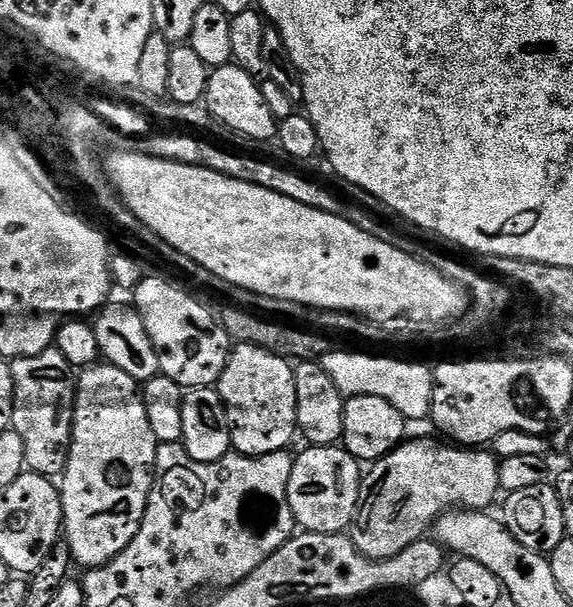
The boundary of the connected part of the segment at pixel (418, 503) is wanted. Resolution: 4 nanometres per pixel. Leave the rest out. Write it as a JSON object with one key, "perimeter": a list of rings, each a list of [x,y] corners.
{"perimeter":[[[415,440],[404,442],[399,447],[394,448],[388,456],[382,460],[374,461],[370,465],[371,473],[364,475],[361,480],[361,488],[365,495],[362,497],[359,510],[355,513],[353,527],[350,529],[349,535],[351,541],[357,546],[357,550],[368,560],[372,562],[382,562],[391,560],[394,556],[399,556],[401,550],[405,550],[409,546],[413,546],[413,542],[424,539],[432,531],[433,525],[438,521],[439,517],[452,510],[487,510],[490,509],[490,504],[494,502],[495,495],[500,495],[501,489],[499,486],[499,460],[496,459],[490,451],[487,450],[472,450],[466,446],[449,446],[451,448],[442,448],[439,444],[426,444],[423,440]]]}

